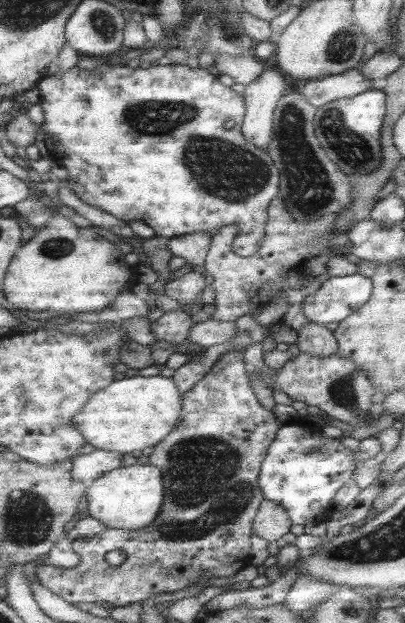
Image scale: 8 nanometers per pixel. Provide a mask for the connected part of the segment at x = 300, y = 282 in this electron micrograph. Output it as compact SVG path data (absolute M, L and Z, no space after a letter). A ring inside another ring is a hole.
M279 196L269 203L264 229L260 247L251 256L239 256L232 249L232 242L238 234L235 226L224 226L213 232L204 261L207 274L213 276L210 286L215 290L215 310L209 318L235 322L242 316L257 316L274 296L284 294L288 305L281 322L293 330L301 330L310 323L301 312L302 295L316 291L330 277L327 262L333 256L350 254L349 230L344 233L336 231L335 215L319 218L315 222L297 222L289 216L284 200ZM339 248L343 251L336 253Z

